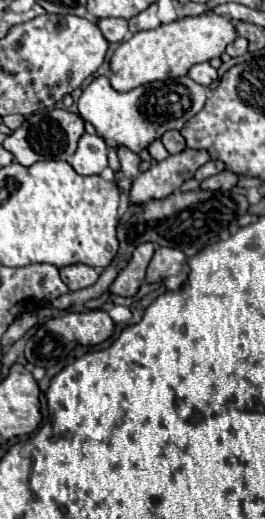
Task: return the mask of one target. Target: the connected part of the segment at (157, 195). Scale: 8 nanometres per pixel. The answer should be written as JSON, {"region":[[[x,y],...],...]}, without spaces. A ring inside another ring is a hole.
{"region":[[[183,150],[141,172],[129,190],[129,204],[145,204],[173,194],[185,180],[193,178],[199,166],[209,160],[205,150]]]}

